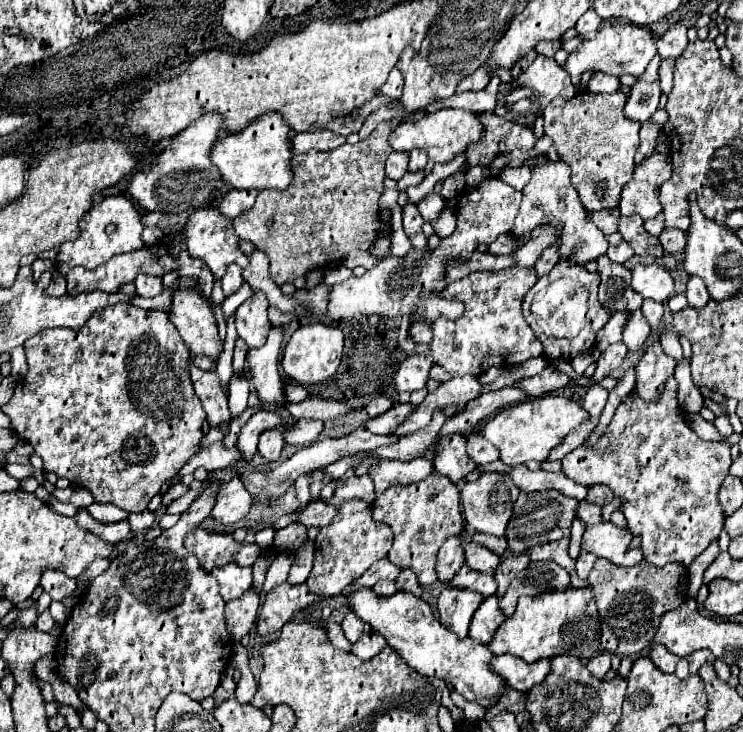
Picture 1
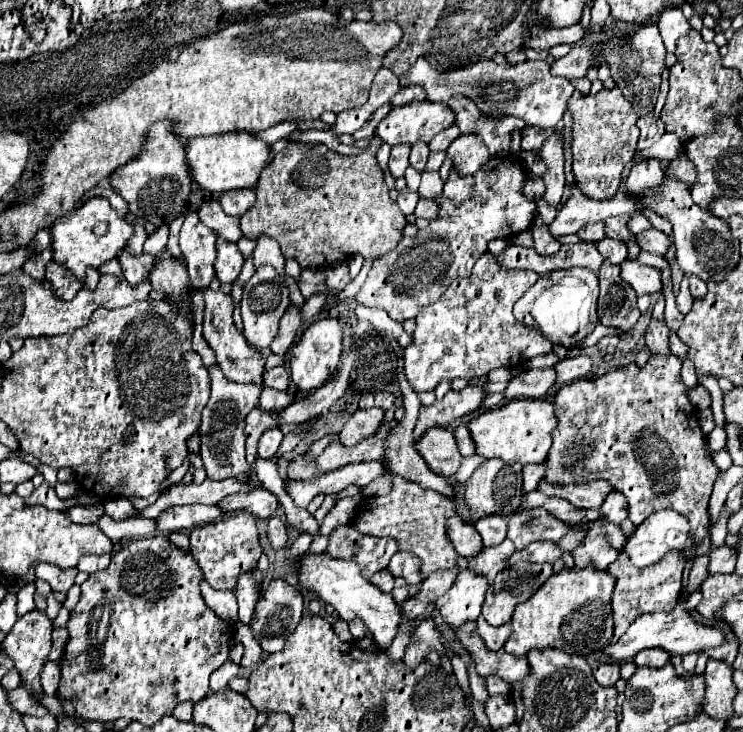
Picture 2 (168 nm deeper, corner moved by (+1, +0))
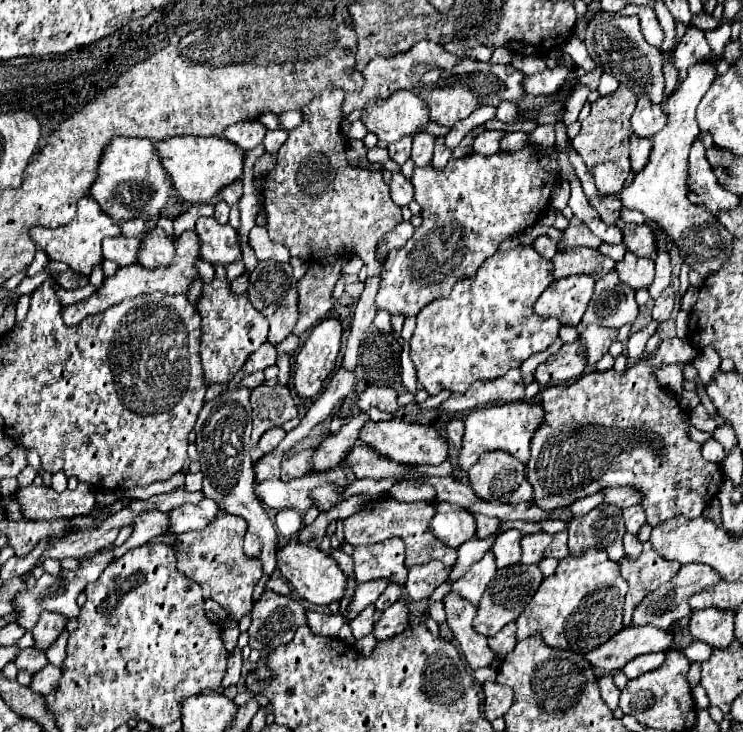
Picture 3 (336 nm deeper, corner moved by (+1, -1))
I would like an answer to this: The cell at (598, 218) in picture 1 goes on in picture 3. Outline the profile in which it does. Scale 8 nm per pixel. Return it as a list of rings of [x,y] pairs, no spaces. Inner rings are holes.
[[[571,220],[571,224],[565,228],[565,238],[559,244],[559,250],[563,248],[577,248],[577,246],[587,246],[587,248],[599,248],[601,238],[597,238],[581,220]]]

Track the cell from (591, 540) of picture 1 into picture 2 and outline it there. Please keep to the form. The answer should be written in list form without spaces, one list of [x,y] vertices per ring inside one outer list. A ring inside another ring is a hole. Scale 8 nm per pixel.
[[[663,509],[647,517],[637,531],[627,539],[625,551],[631,563],[645,567],[659,561],[671,549],[691,549],[693,537],[689,535],[689,521],[671,511]]]

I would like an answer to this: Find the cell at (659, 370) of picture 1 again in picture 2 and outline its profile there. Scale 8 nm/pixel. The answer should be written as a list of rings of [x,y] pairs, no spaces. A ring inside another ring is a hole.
[[[651,319],[647,333],[645,333],[645,341],[647,341],[647,349],[651,349],[653,353],[667,353],[667,349],[669,349],[667,323],[659,321],[659,319]]]

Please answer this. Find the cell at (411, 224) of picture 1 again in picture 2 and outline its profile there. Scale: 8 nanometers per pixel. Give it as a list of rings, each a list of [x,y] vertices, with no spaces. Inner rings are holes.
[[[403,189],[403,191],[399,191],[399,197],[397,197],[397,205],[401,207],[401,211],[403,211],[405,215],[411,215],[411,213],[415,211],[417,199],[419,199],[419,195],[417,195],[415,191]]]

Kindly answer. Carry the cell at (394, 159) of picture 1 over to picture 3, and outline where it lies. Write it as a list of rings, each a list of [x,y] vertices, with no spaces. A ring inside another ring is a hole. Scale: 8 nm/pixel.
[[[405,136],[405,138],[401,138],[399,142],[395,142],[395,144],[389,144],[389,156],[399,164],[399,166],[403,166],[409,158],[411,158],[411,136]]]

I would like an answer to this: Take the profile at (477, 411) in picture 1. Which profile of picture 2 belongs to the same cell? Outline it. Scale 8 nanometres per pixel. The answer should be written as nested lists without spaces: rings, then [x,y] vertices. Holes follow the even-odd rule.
[[[553,367],[525,371],[511,379],[505,395],[507,395],[507,399],[521,399],[521,397],[539,399],[555,385],[555,377],[557,375],[555,375]]]

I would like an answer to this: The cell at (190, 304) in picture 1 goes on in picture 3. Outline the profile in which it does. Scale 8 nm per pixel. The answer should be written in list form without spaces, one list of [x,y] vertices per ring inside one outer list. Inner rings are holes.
[[[153,228],[145,234],[145,238],[141,238],[141,250],[139,250],[141,266],[155,270],[171,264],[173,258],[175,258],[173,240],[161,228]]]

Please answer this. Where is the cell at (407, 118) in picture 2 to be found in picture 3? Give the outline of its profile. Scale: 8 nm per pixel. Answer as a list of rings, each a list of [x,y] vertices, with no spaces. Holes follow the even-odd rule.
[[[399,90],[387,100],[369,102],[361,120],[369,132],[391,144],[419,132],[421,126],[429,122],[427,104],[421,100],[423,98],[411,94],[411,90]]]

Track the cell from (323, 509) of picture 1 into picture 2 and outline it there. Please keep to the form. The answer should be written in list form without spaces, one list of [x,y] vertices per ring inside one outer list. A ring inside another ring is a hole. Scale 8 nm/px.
[[[253,489],[249,493],[239,493],[239,495],[229,495],[217,503],[217,507],[223,513],[237,513],[237,511],[247,511],[255,517],[269,519],[277,515],[277,497],[267,491],[267,489]]]

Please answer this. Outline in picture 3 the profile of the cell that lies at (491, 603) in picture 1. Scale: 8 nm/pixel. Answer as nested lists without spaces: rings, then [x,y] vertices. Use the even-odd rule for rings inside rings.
[[[509,622],[499,634],[489,638],[489,648],[499,656],[505,656],[507,652],[511,652],[515,648],[515,644],[517,644],[517,640],[515,640],[515,622]]]

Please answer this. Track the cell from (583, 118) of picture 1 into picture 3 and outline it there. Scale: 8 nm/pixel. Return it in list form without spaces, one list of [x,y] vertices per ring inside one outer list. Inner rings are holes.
[[[623,84],[613,94],[599,96],[591,106],[589,116],[583,120],[581,132],[571,142],[573,150],[583,158],[589,172],[593,174],[595,186],[597,186],[601,196],[617,194],[623,188],[627,174],[631,172],[629,142],[631,142],[631,134],[633,134],[631,114],[635,110],[635,104],[637,104],[635,94]]]

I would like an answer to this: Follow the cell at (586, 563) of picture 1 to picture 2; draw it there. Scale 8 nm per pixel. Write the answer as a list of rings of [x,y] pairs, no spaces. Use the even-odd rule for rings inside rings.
[[[599,515],[599,519],[587,531],[585,539],[571,551],[577,569],[583,569],[587,565],[595,565],[597,569],[607,569],[607,565],[611,565],[617,559],[619,551],[611,547],[611,543],[607,541],[603,521],[605,517]]]

